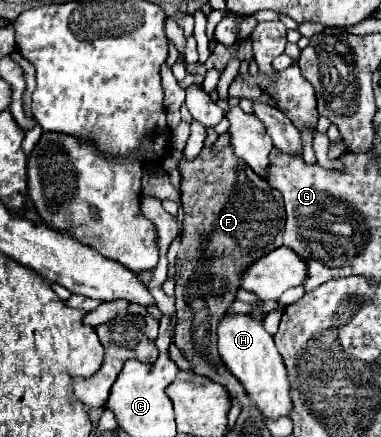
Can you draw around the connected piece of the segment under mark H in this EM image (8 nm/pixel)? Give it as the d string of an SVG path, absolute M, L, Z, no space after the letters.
M226 314L218 326L218 352L226 368L240 380L248 398L252 398L252 402L258 406L264 418L276 420L280 416L290 416L292 400L286 366L276 350L272 336L264 330L262 322L252 320L248 314L242 316Z

